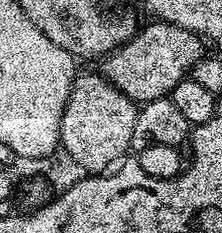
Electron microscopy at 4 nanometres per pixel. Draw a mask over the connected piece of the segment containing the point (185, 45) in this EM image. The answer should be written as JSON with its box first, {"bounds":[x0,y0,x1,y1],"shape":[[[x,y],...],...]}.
{"bounds":[102,22,206,106],"shape":[[[163,22],[151,23],[146,25],[145,28],[143,25],[126,43],[115,48],[109,56],[103,57],[102,60],[104,79],[109,80],[122,94],[126,94],[126,98],[133,100],[138,106],[146,102],[154,102],[154,98],[168,96],[174,90],[174,86],[178,86],[178,82],[185,80],[186,73],[206,56],[204,41],[190,30],[182,30],[180,26]]]}

